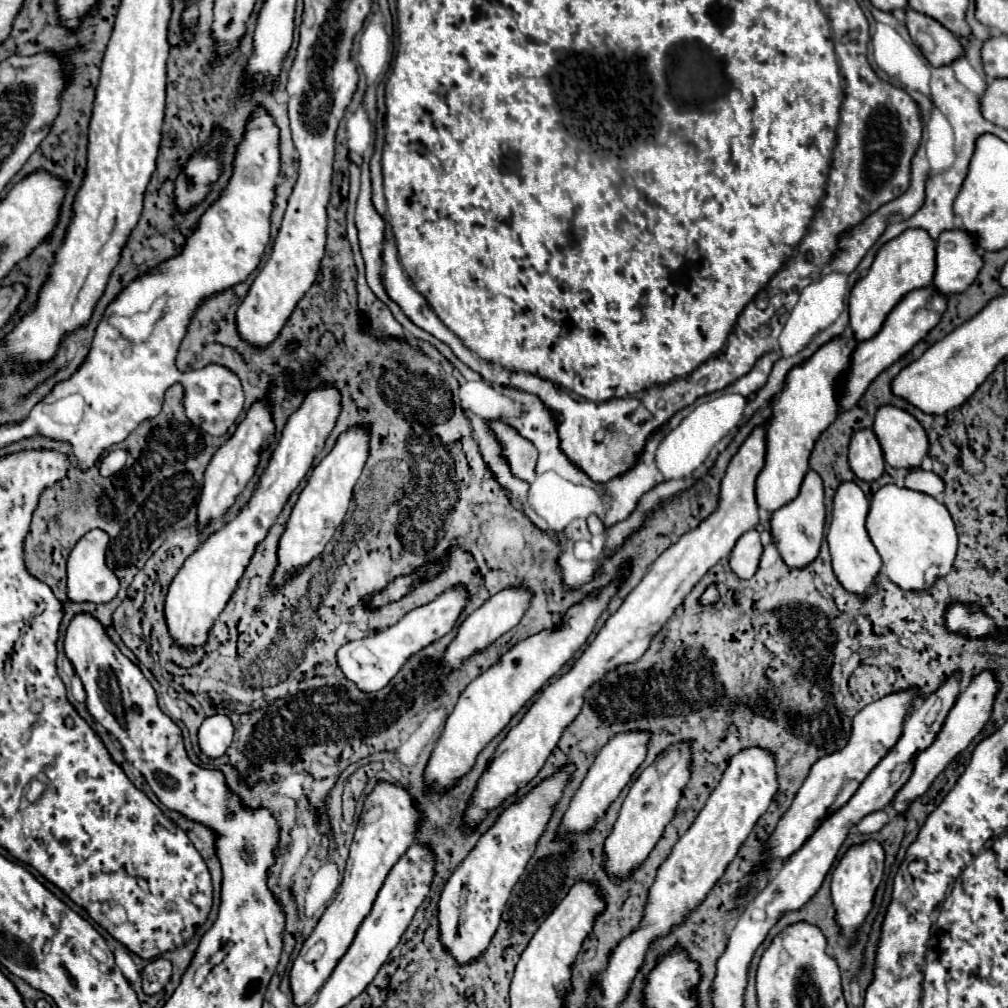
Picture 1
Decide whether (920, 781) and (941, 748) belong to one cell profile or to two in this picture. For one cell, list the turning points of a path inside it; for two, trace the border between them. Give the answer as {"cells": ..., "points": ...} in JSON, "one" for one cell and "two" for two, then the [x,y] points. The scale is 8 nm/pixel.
{"cells":"one","points":[[925,764]]}

